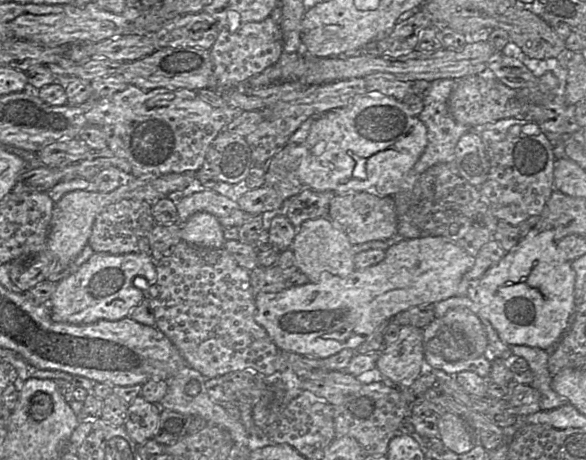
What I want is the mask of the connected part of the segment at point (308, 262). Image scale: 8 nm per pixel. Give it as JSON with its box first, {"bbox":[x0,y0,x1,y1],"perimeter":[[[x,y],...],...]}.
{"bbox":[291,217,355,283],"perimeter":[[[329,217],[304,221],[297,229],[291,249],[298,269],[309,278],[311,283],[318,283],[324,273],[346,277],[355,270],[352,244],[342,227]]]}

